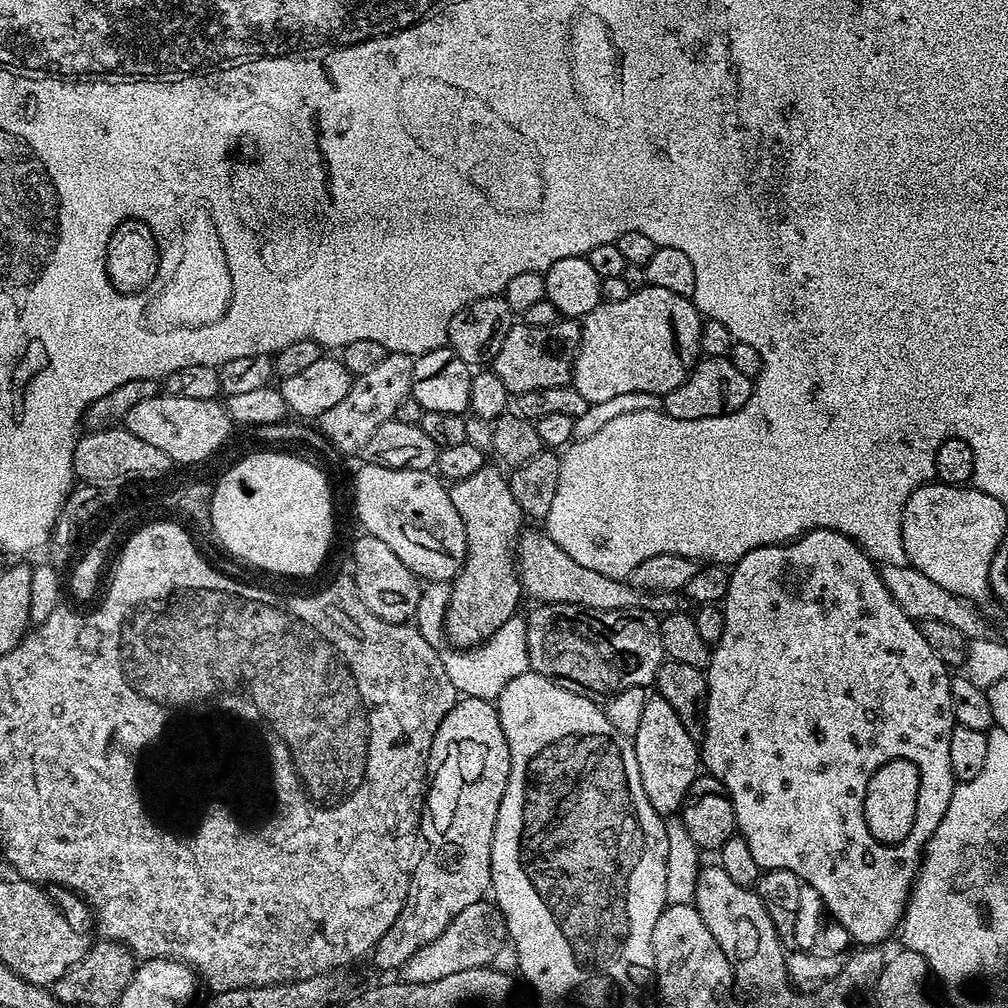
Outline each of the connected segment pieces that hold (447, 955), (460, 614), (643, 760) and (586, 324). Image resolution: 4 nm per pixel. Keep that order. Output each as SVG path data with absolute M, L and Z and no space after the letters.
M491 899L479 900L474 906L466 906L466 910L462 910L462 914L458 914L434 942L422 946L406 961L402 969L403 979L409 984L425 984L450 978L450 974L462 974L462 970L489 967L498 950L506 947L507 940L508 927L499 908Z
M486 466L478 470L478 474L470 474L470 478L455 481L448 488L450 502L454 502L454 510L458 510L458 518L462 518L466 530L466 554L464 564L455 580L451 581L451 594L448 609L444 615L444 635L453 649L474 648L484 640L489 640L494 633L512 616L517 615L516 603L522 597L520 573L516 570L514 545L525 527L524 512L514 502L514 494L508 485L508 476L500 473L499 467Z
M652 694L642 709L642 719L631 742L638 754L638 774L642 774L642 790L646 790L650 806L665 818L679 813L692 792L693 782L702 772L697 737L691 736L686 726L682 726L682 718L678 718L674 706L670 706L666 698Z
M648 284L637 288L623 302L604 300L582 318L580 349L572 367L571 385L589 404L607 402L617 394L631 392L654 394L662 398L670 390L682 386L684 379L701 359L700 335L703 325L701 309L689 297L673 294L671 290L662 290L662 286Z

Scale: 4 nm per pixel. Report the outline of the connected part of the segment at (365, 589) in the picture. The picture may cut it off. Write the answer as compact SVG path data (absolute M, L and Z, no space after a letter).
M360 534L352 544L352 568L356 571L356 592L375 616L395 624L403 624L415 617L421 581L406 567L402 558L398 558L398 554L394 554L394 550L386 546L386 542L367 534Z

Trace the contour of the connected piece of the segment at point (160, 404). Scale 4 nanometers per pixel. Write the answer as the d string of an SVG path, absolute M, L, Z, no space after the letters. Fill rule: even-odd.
M159 394L138 402L122 424L130 434L168 454L177 465L202 463L227 442L234 429L227 407L219 399L203 400L169 394Z

